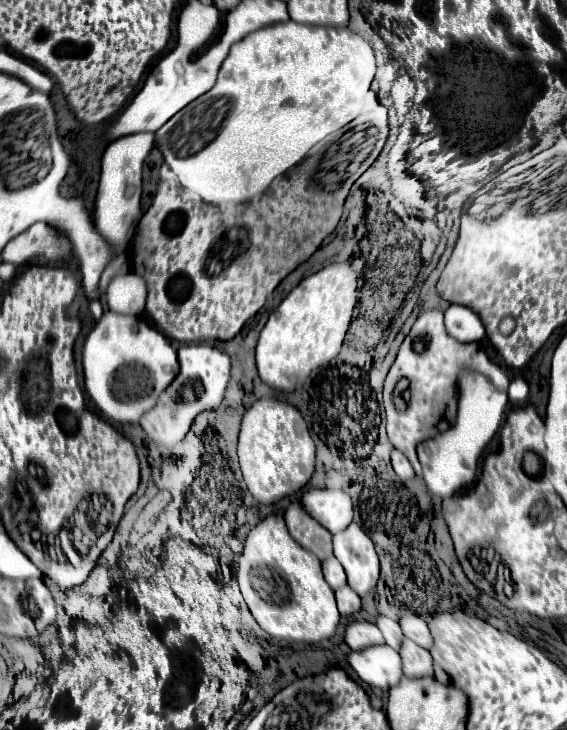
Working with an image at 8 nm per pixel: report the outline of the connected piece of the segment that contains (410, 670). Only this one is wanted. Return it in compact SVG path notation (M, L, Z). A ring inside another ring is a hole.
M404 639L400 647L400 657L402 657L402 671L410 679L418 677L432 677L432 657L426 649L418 647L414 641Z

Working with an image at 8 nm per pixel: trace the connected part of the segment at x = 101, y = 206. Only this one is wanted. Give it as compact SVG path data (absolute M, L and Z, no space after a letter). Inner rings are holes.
M134 133L114 139L102 155L102 173L94 203L94 225L96 229L116 247L124 249L128 237L132 237L140 221L140 193L142 193L142 165L152 149L154 133Z

